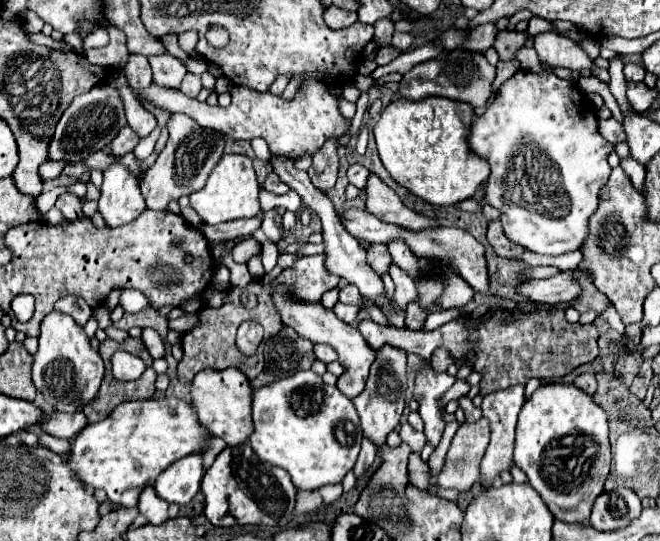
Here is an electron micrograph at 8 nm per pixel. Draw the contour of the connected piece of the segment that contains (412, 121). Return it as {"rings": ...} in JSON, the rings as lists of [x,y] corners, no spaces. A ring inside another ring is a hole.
{"rings":[[[424,97],[420,101],[398,99],[386,107],[374,127],[377,151],[396,183],[432,205],[456,205],[470,199],[490,175],[484,159],[478,159],[466,143],[474,109],[446,97]]]}

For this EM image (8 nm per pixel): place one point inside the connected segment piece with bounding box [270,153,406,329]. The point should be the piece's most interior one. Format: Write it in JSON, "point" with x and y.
{"point":[345,258]}

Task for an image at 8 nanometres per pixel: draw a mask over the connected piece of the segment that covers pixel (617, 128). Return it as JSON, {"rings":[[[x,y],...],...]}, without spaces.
{"rings":[[[610,117],[610,119],[600,119],[598,127],[600,127],[602,135],[604,135],[612,145],[616,145],[616,143],[620,143],[620,141],[626,139],[626,133],[624,133],[622,123],[618,123],[618,121],[612,119],[612,117]]]}

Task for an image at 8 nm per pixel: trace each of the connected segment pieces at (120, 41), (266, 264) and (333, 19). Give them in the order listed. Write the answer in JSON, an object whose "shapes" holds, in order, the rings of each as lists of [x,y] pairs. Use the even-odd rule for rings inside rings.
{"shapes":[[[[112,25],[104,26],[110,37],[110,45],[102,48],[91,48],[86,52],[86,58],[94,65],[123,69],[128,62],[129,51],[125,35]]],[[[258,229],[253,234],[253,237],[261,244],[262,250],[264,251],[261,260],[265,273],[267,274],[277,265],[277,259],[279,256],[277,246],[265,236],[261,229]]],[[[326,7],[324,21],[332,29],[346,29],[352,23],[358,21],[358,15],[354,11],[344,11],[344,9],[338,9],[338,7]]]]}

